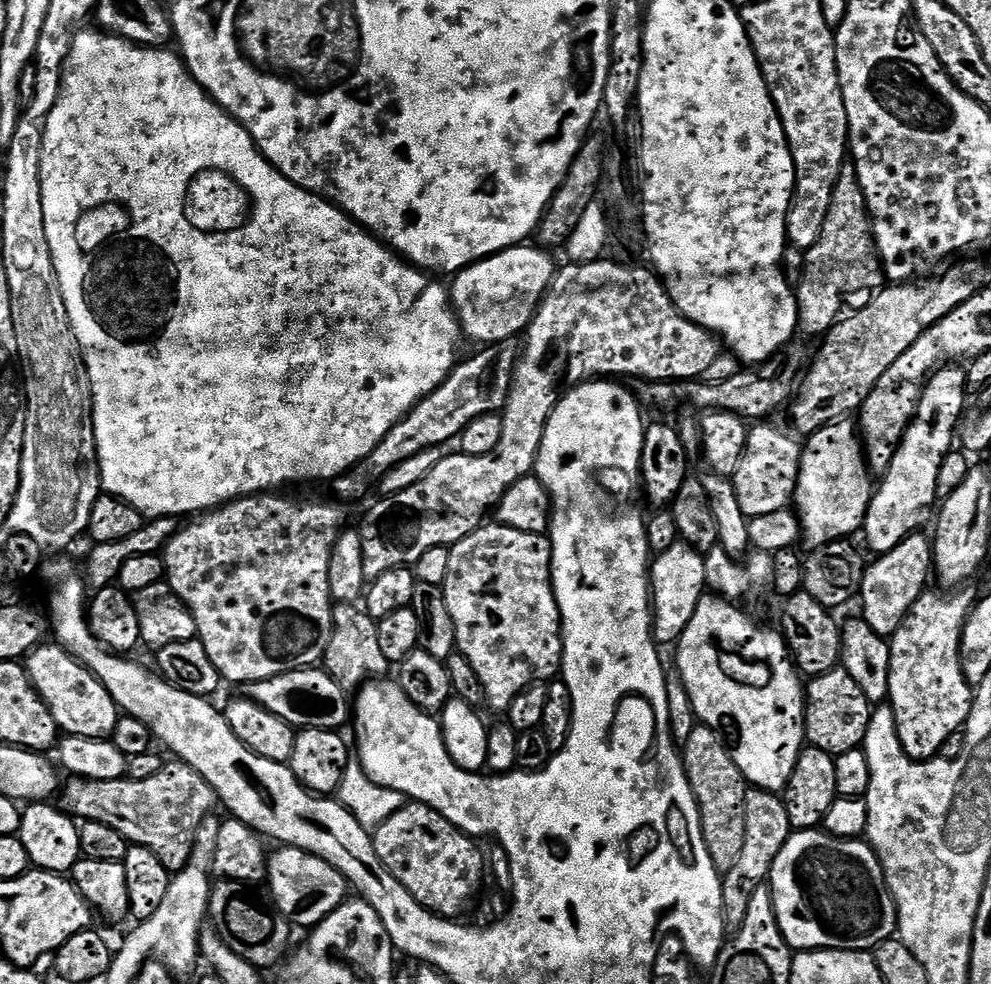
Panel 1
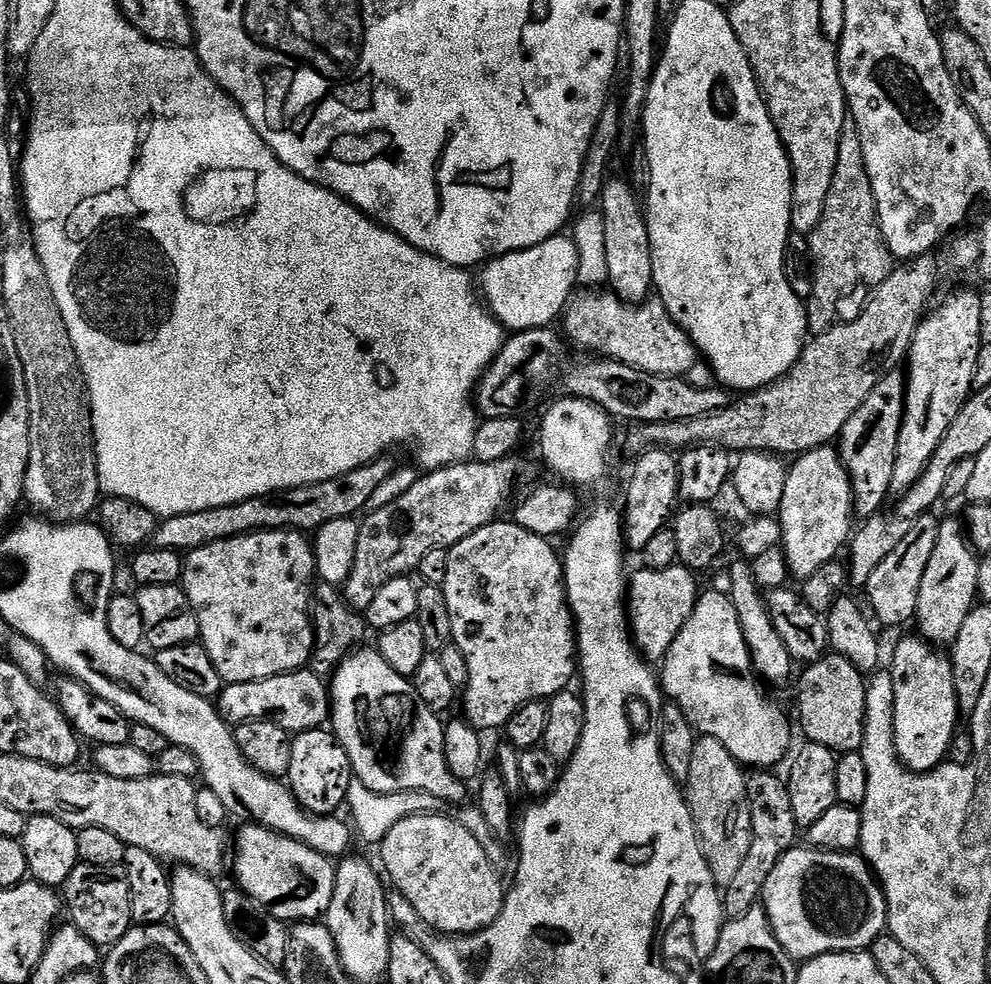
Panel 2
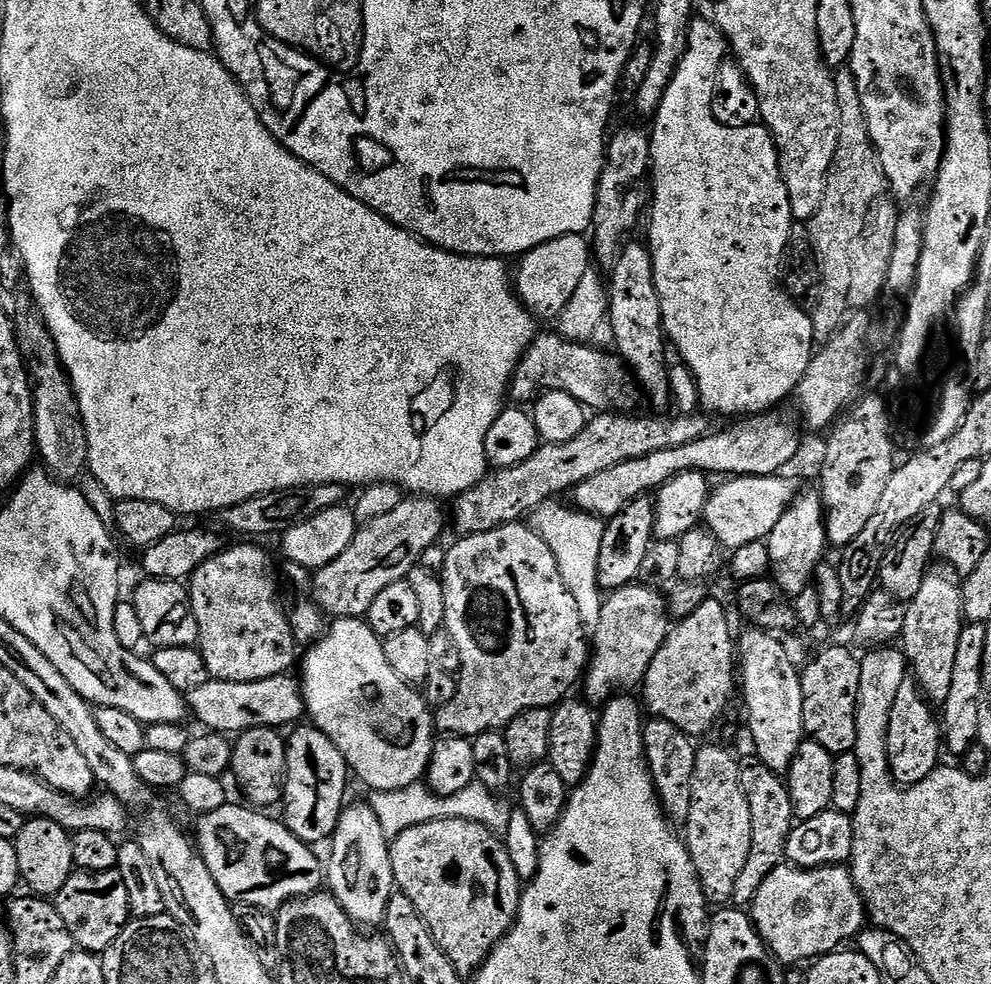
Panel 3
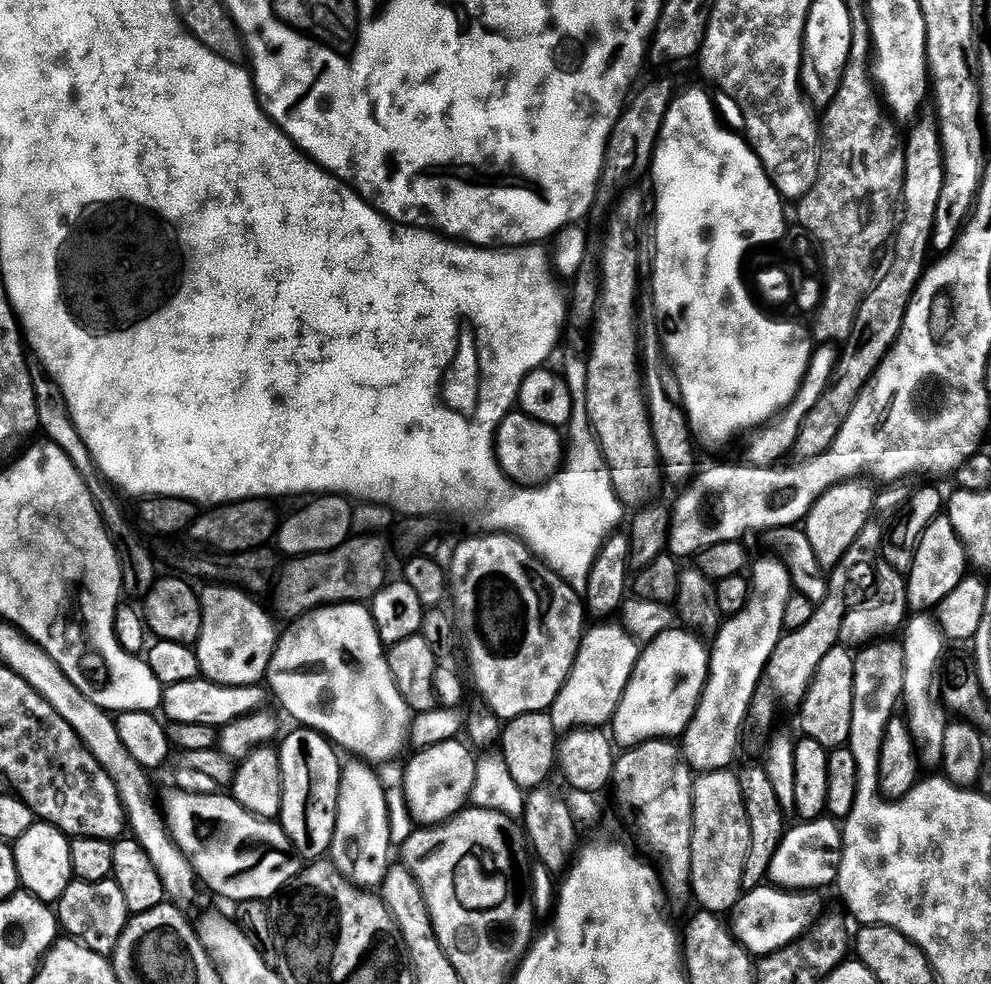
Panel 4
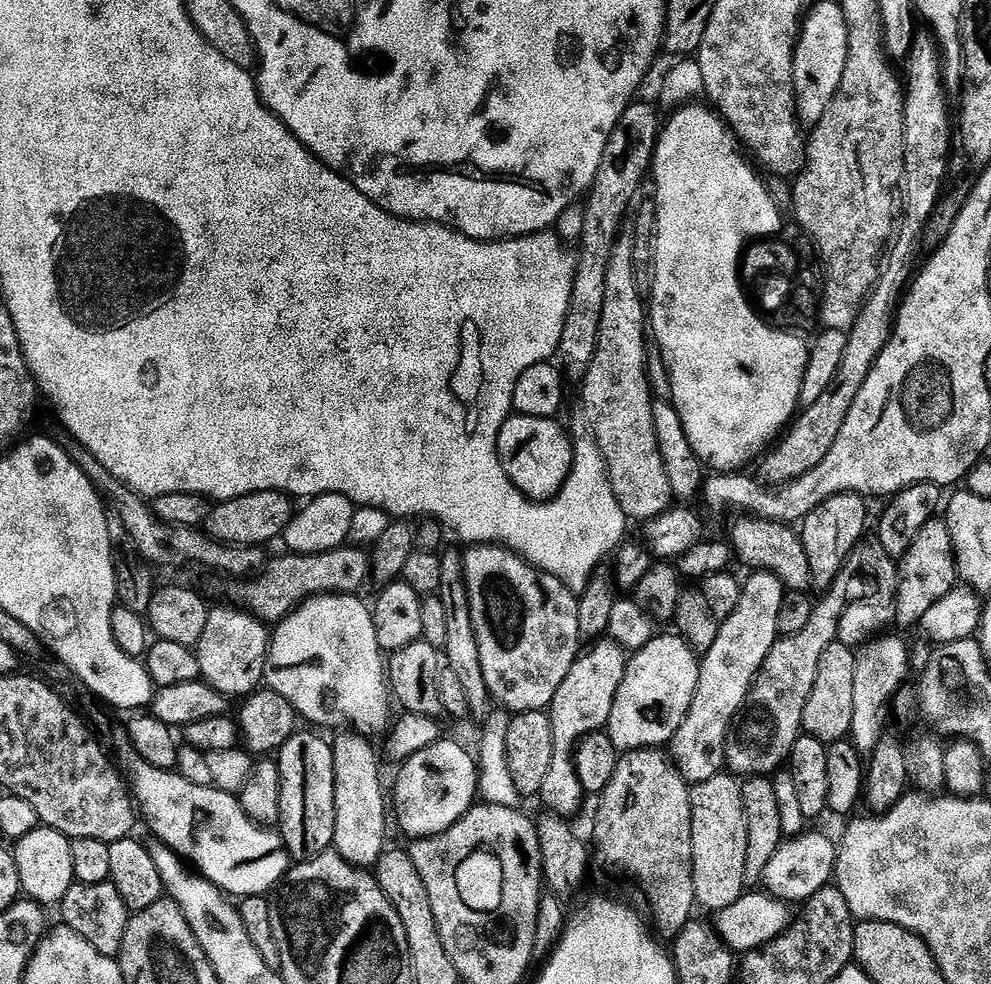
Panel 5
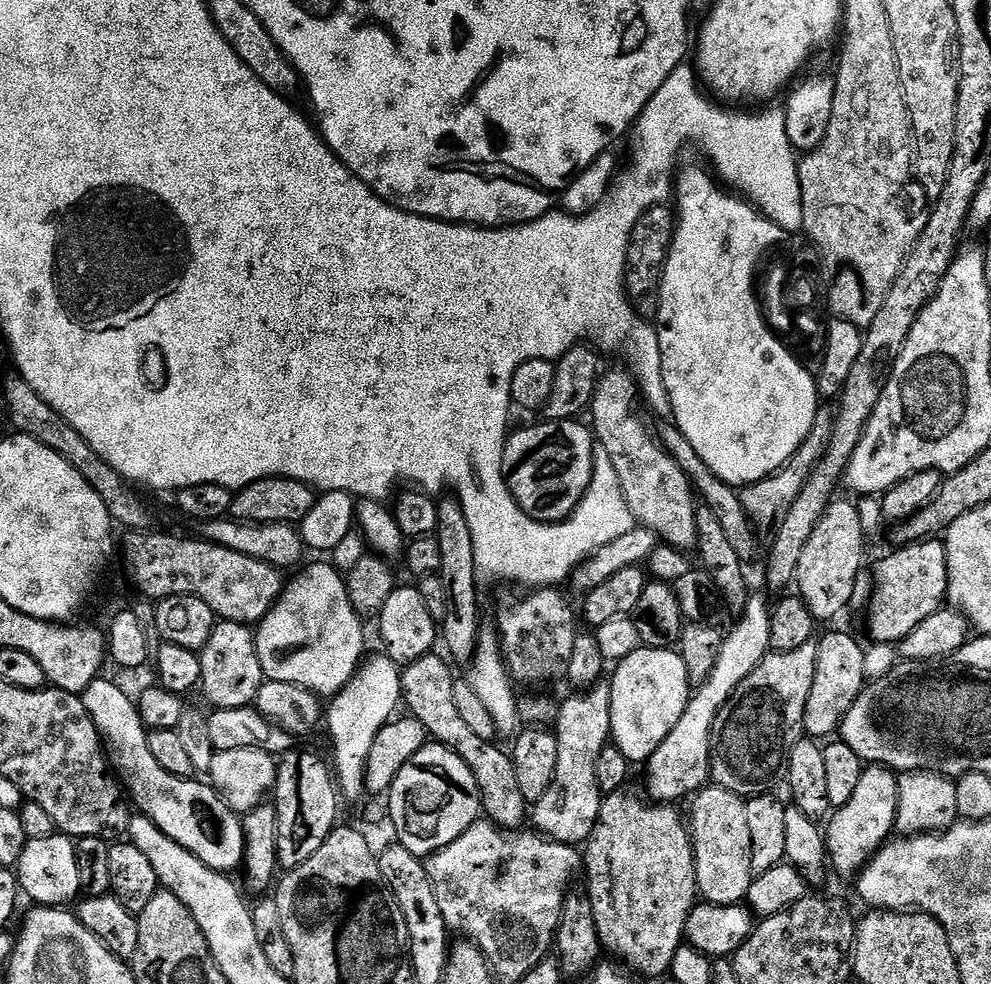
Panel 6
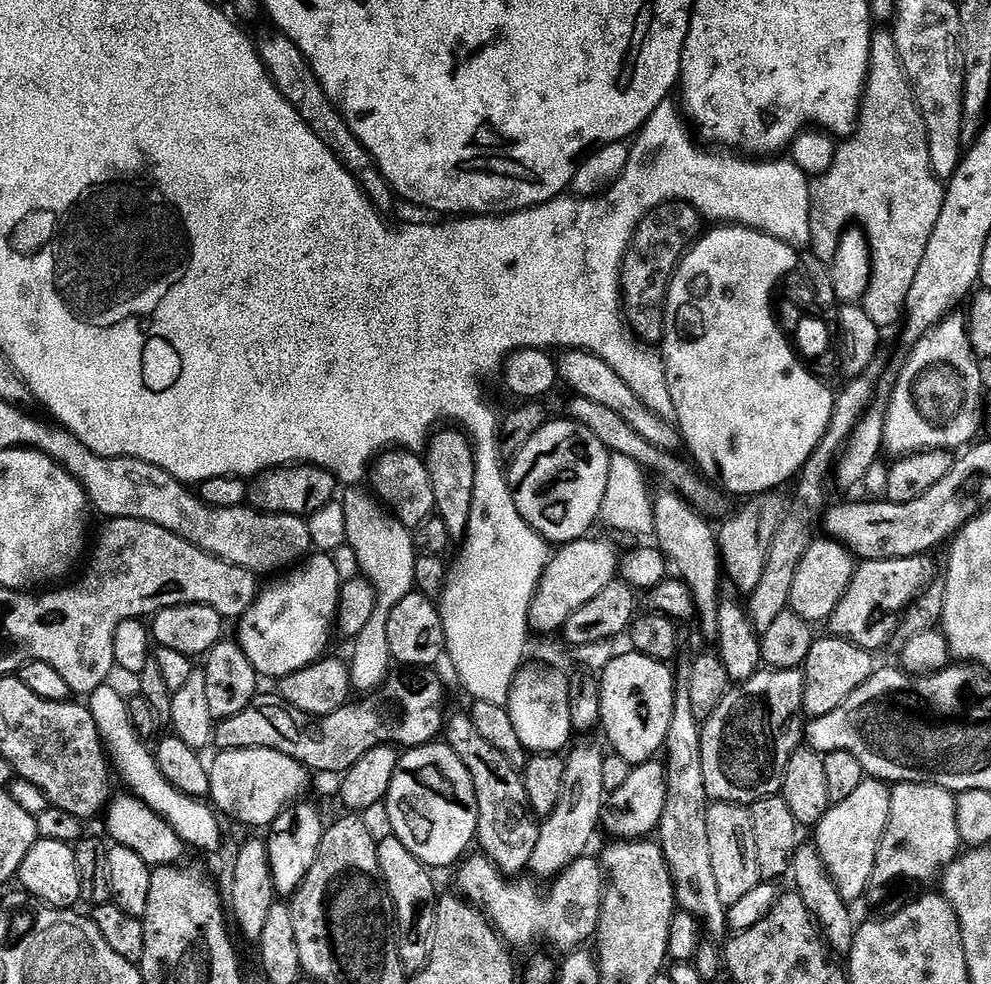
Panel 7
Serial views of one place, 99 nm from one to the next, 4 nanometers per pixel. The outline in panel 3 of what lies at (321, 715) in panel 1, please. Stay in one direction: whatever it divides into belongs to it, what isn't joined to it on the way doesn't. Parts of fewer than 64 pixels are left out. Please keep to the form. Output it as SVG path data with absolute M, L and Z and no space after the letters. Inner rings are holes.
M285 674L266 678L258 682L226 682L225 680L208 679L204 685L198 689L187 693L186 704L192 712L205 724L208 732L219 732L221 734L239 734L251 728L275 728L283 729L283 724L295 725L301 715L305 715L304 694L301 685L295 679L291 680L291 675Z

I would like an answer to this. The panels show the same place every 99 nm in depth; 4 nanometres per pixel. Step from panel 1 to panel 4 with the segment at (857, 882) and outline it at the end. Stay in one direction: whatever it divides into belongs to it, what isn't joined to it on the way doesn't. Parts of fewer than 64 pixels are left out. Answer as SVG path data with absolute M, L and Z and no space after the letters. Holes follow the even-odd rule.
M761 886L753 892L745 892L730 913L732 933L753 957L763 958L782 950L821 919L824 904L816 896L819 895L815 891L785 891L775 886Z

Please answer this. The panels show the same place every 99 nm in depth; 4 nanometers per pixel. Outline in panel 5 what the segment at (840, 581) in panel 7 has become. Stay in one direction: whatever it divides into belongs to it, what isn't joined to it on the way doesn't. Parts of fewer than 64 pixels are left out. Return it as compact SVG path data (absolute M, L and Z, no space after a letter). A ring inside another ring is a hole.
M850 492L831 496L822 502L811 514L805 516L798 535L804 544L806 558L810 562L812 583L818 589L828 588L836 580L836 575L844 568L848 555L856 548L856 543L864 536L864 527L868 524L868 508L865 497Z

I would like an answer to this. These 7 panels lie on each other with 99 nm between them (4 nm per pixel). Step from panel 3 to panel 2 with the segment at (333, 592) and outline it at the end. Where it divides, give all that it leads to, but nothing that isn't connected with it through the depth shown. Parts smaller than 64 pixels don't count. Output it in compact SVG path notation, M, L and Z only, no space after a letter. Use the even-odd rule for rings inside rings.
M516 458L485 464L451 464L421 475L400 498L377 512L367 513L360 524L354 570L350 570L350 578L342 585L342 597L348 607L367 613L370 602L374 602L386 582L412 574L435 548L453 548L462 538L470 538L482 526L493 523L519 472Z

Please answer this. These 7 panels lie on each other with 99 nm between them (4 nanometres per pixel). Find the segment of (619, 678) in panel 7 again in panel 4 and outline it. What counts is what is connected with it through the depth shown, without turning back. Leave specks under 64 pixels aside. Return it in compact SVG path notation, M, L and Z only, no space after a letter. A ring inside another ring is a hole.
M673 626L647 641L641 651L636 672L618 710L612 715L610 735L621 749L633 748L647 740L683 737L696 717L708 682L710 648L699 640L701 637L695 631L679 627Z

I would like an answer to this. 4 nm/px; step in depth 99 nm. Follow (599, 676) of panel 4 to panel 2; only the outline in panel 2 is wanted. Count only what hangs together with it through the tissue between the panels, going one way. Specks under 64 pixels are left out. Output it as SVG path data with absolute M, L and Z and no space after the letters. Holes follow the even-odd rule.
M677 562L671 568L654 570L643 566L631 573L626 593L626 611L633 641L640 655L649 662L663 661L664 655L674 646L674 638L686 626L696 605L697 573Z

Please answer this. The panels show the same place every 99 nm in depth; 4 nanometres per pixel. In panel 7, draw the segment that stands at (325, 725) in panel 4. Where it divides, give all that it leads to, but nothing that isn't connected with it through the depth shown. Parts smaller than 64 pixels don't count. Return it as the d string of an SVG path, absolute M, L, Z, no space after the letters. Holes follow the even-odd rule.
M312 554L303 562L295 565L287 574L281 575L277 584L272 584L268 589L257 595L256 601L246 610L244 616L239 617L240 636L238 643L240 648L250 658L257 677L289 676L303 668L309 668L325 655L328 648L328 639L334 636L334 625L338 620L340 606L340 585L342 581L338 576L337 567L334 566L331 555Z

